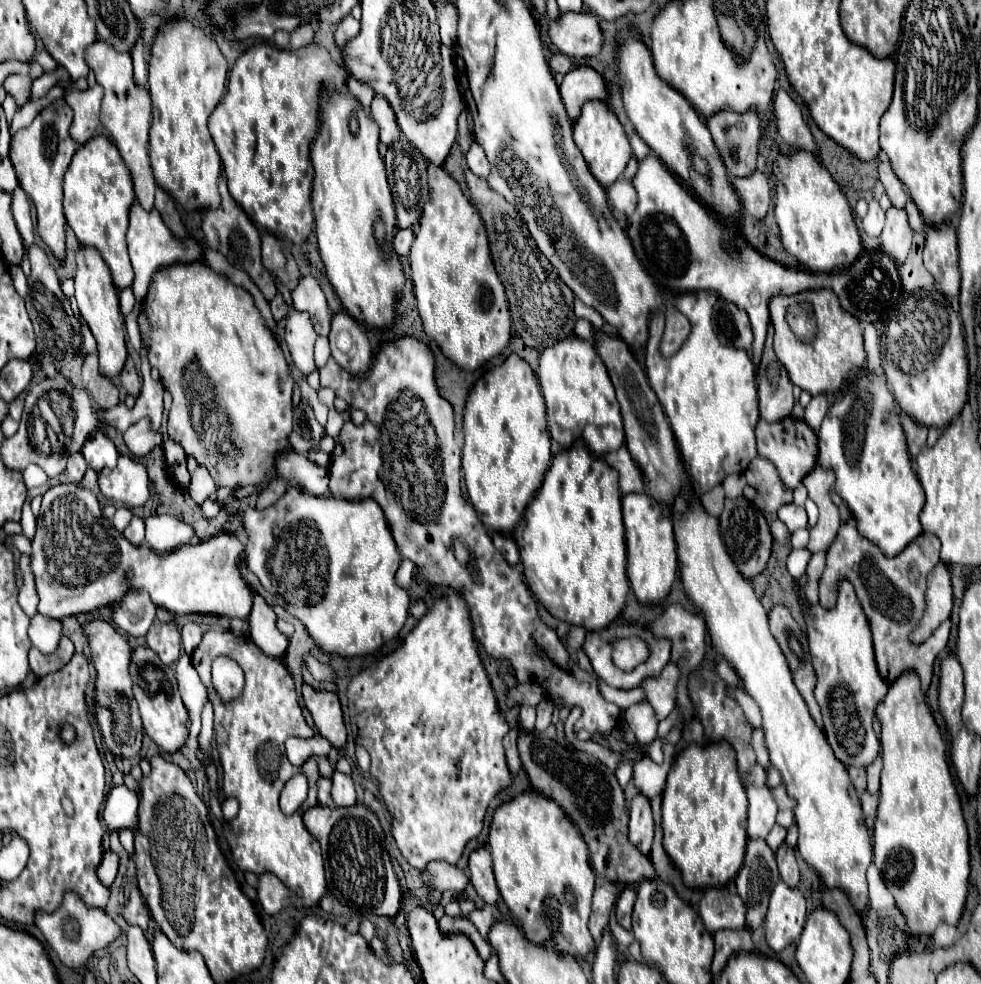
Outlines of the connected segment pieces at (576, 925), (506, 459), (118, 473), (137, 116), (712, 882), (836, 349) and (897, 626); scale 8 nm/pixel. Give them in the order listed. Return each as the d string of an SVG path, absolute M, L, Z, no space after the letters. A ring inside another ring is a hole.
M538 791L522 793L494 811L494 819L488 835L488 847L492 853L496 887L504 903L508 905L510 913L514 915L518 927L524 931L526 939L530 939L536 945L552 943L552 947L560 955L586 959L588 953L594 951L594 939L588 929L588 915L590 915L596 875L588 861L588 847L580 831L572 825L570 819L566 819L564 811L556 807L552 799L546 799Z
M510 355L494 377L482 377L464 407L462 473L468 497L486 529L508 535L532 501L550 465L544 397L530 365Z
M126 455L118 457L116 469L100 471L98 483L104 497L128 507L140 507L150 497L148 473L144 465L136 463Z
M95 41L86 51L88 67L94 71L98 85L104 89L102 107L100 107L100 125L110 133L114 143L118 145L118 151L122 159L126 161L134 185L136 185L136 197L138 203L144 209L154 209L154 193L156 193L156 181L152 175L149 157L149 131L151 127L151 100L144 87L140 87L134 79L132 69L132 57L118 53L114 47L110 47L104 41Z
M712 743L706 747L690 745L686 747L670 767L668 783L662 793L662 829L664 829L664 849L672 859L674 867L680 869L686 887L726 887L738 875L744 853L746 853L746 811L748 799L738 775L736 757L728 743Z
M820 289L820 291L808 291L792 297L782 297L776 295L772 297L770 303L770 319L774 323L774 351L780 359L780 363L786 367L790 379L794 385L800 389L808 391L810 395L820 395L820 393L834 393L838 391L844 383L852 383L858 379L858 375L866 367L866 351L864 351L864 339L862 339L862 327L860 321L844 311L838 303L838 297L830 289ZM800 301L810 301L814 305L814 315L818 321L818 333L816 339L810 343L802 343L788 327L786 323L786 313L788 307Z
M854 519L842 523L836 539L826 551L826 567L820 577L820 605L822 607L836 605L838 583L842 579L854 585L856 597L862 605L862 611L872 631L876 667L880 669L882 679L888 683L894 683L906 671L914 671L920 677L922 691L926 691L932 679L934 659L946 647L950 621L944 621L940 627L936 627L936 631L932 631L932 635L920 645L908 641L908 633L920 619L924 609L926 575L938 561L940 561L940 541L936 535L922 533L912 543L908 543L908 547L900 555L888 559L874 543L870 543L866 537L858 533Z

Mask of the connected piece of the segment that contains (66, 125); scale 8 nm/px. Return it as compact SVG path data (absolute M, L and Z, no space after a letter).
M56 99L46 109L42 109L28 127L16 131L10 143L10 161L16 169L18 183L36 207L36 231L48 245L52 255L60 261L64 261L66 257L64 251L66 217L62 211L62 177L78 147L76 141L70 137L70 125L72 109L64 99Z

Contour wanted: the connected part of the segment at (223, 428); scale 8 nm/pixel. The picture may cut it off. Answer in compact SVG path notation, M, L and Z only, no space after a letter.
M174 263L156 273L146 307L152 325L148 359L158 369L164 389L172 395L170 437L180 441L184 451L210 471L216 487L228 485L236 493L248 483L248 477L250 485L258 487L266 479L272 459L290 447L292 377L290 365L258 313L252 295L244 287L232 285L224 275L214 273L206 263Z

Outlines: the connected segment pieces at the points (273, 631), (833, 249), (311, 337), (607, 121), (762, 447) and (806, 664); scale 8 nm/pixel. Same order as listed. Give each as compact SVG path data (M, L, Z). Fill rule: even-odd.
M254 593L254 607L250 613L250 637L270 657L282 657L288 647L286 635L276 627L276 613L258 593Z
M796 151L780 157L774 163L774 177L774 213L784 249L814 273L842 271L852 265L862 251L860 235L852 217L852 209L826 167L812 153Z
M292 313L286 319L286 329L284 329L284 341L290 351L292 365L300 369L304 375L318 371L316 361L314 361L314 341L316 341L316 331L312 327L310 315L308 313Z
M588 101L582 107L580 117L574 121L574 141L582 151L592 175L602 187L610 187L618 177L622 177L628 161L632 159L632 149L626 139L624 127L618 117L600 101Z
M786 417L778 423L768 423L760 419L756 427L756 445L758 445L758 455L774 463L780 479L790 489L796 489L796 485L802 483L804 475L814 467L818 455L816 435L812 433L812 429L804 421L796 421L792 417Z
M784 605L772 607L772 611L768 613L768 623L770 623L772 637L778 641L780 649L782 649L782 653L784 653L788 665L790 665L794 683L796 683L800 695L804 697L812 719L822 729L820 707L818 707L818 703L814 699L816 673L814 673L814 667L812 667L806 635L802 633L802 629L798 627L798 623L792 619L790 611Z

